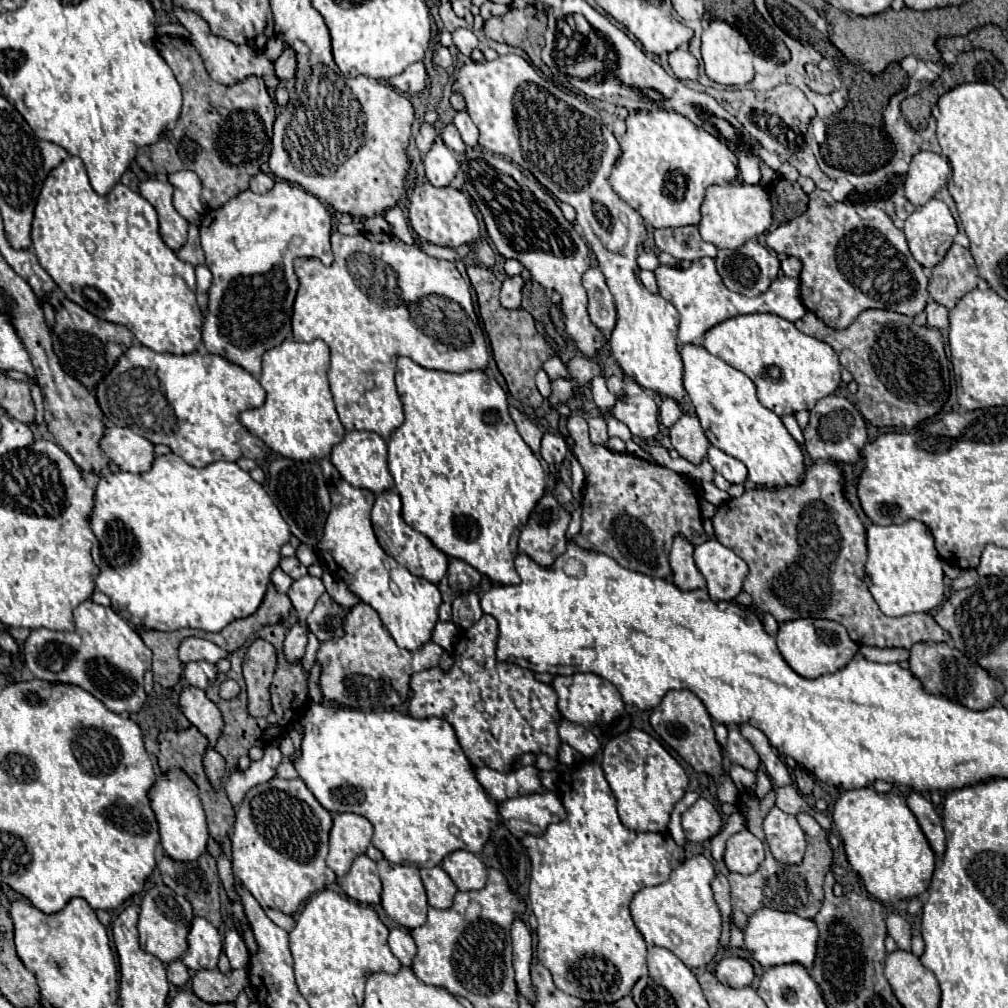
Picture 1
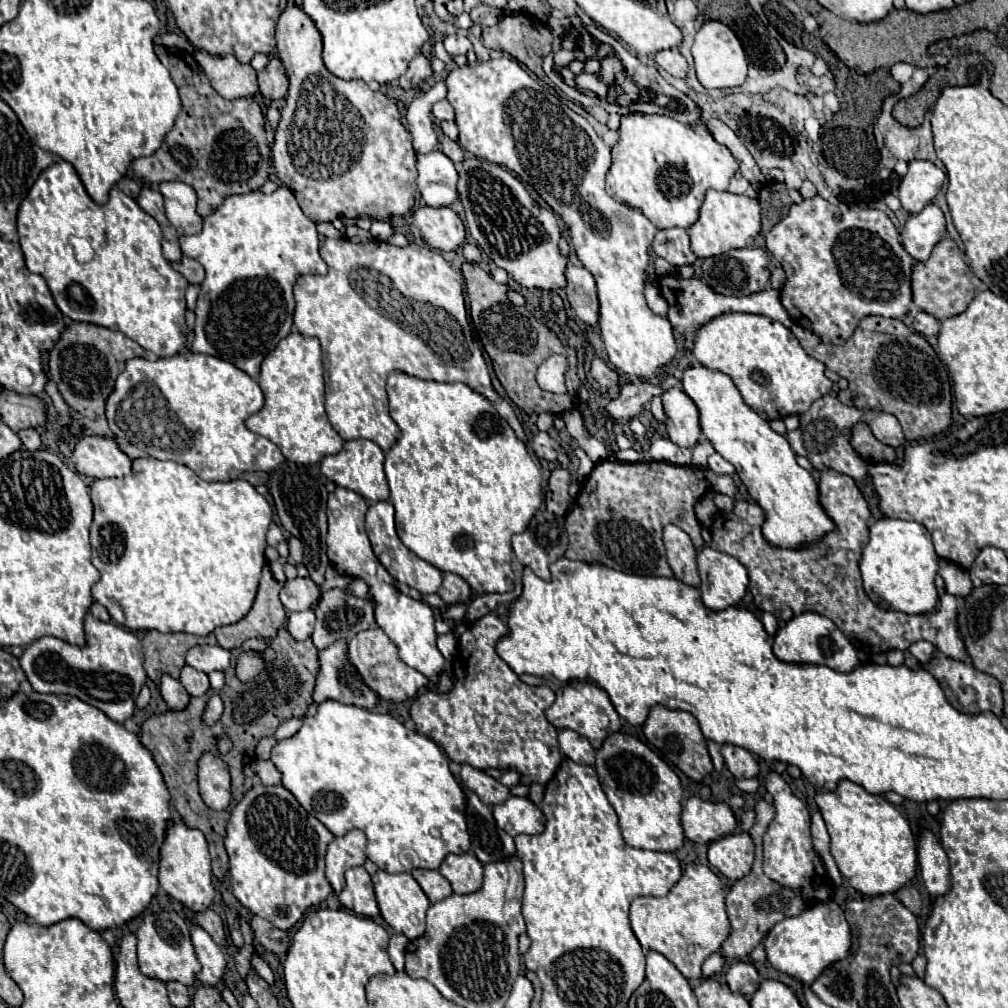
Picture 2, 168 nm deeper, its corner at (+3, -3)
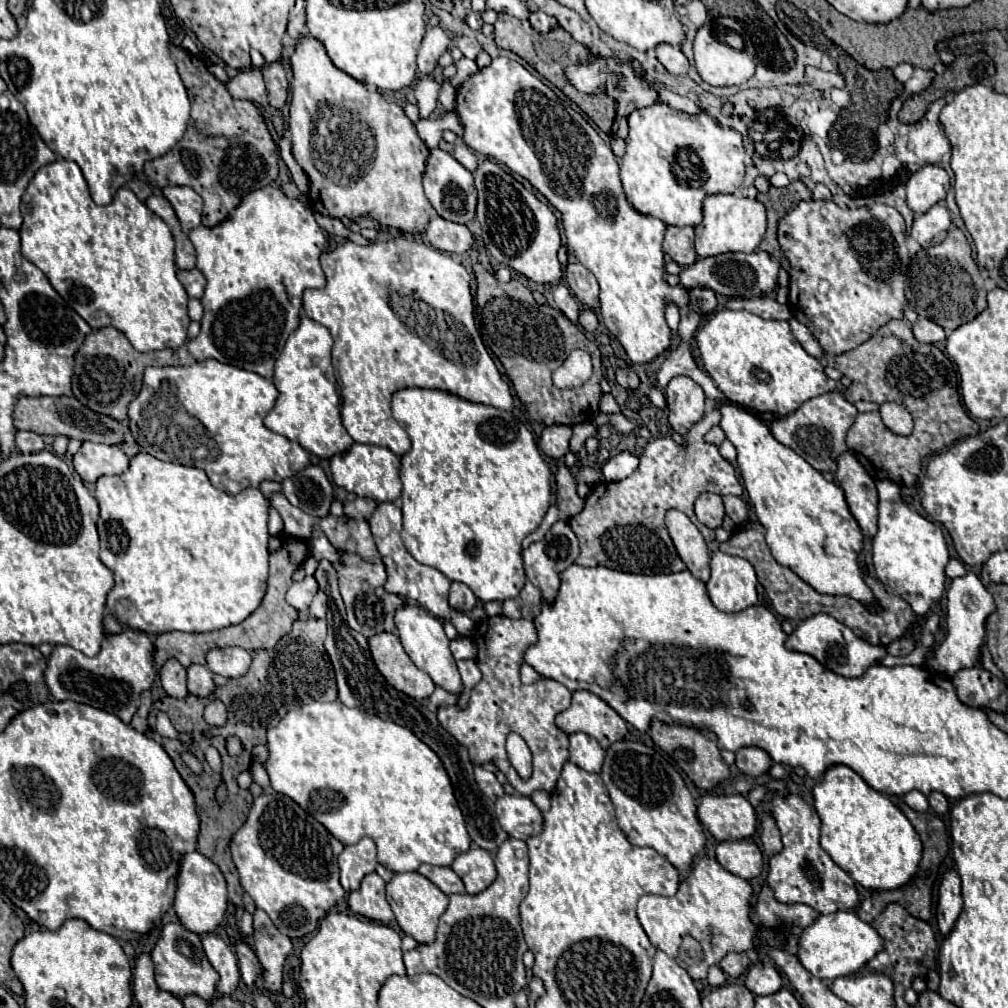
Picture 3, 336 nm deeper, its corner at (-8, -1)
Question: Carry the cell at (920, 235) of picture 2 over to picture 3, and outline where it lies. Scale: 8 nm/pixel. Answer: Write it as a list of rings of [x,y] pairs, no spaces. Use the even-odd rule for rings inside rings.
[[[934,205],[930,211],[914,219],[910,235],[922,245],[922,247],[932,247],[942,243],[950,229],[950,211],[944,205]]]

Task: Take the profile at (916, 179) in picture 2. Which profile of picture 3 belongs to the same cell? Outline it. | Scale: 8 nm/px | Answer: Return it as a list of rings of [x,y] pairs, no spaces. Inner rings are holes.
[[[924,165],[906,183],[906,203],[914,213],[926,213],[950,189],[948,173],[938,165]]]

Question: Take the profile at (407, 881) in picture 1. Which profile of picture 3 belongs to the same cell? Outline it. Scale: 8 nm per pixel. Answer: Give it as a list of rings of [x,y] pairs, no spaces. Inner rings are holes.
[[[394,873],[394,877],[386,883],[386,897],[396,915],[398,925],[406,935],[414,937],[418,943],[434,941],[438,919],[448,907],[448,897],[434,883],[430,883],[420,873]]]

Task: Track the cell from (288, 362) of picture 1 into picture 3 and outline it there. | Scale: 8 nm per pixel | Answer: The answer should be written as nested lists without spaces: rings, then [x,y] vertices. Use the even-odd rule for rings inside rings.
[[[302,315],[298,329],[288,337],[280,357],[276,359],[274,385],[280,395],[274,409],[264,417],[264,425],[270,431],[288,437],[290,441],[302,445],[308,453],[324,459],[348,451],[354,443],[340,423],[340,395],[336,389],[330,349],[330,331]]]

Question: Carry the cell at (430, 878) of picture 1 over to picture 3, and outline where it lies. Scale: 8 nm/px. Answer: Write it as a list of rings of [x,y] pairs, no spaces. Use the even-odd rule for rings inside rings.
[[[420,865],[418,869],[424,877],[428,877],[438,889],[442,889],[446,895],[452,893],[464,893],[462,879],[450,869],[450,867],[434,867],[434,865]]]

